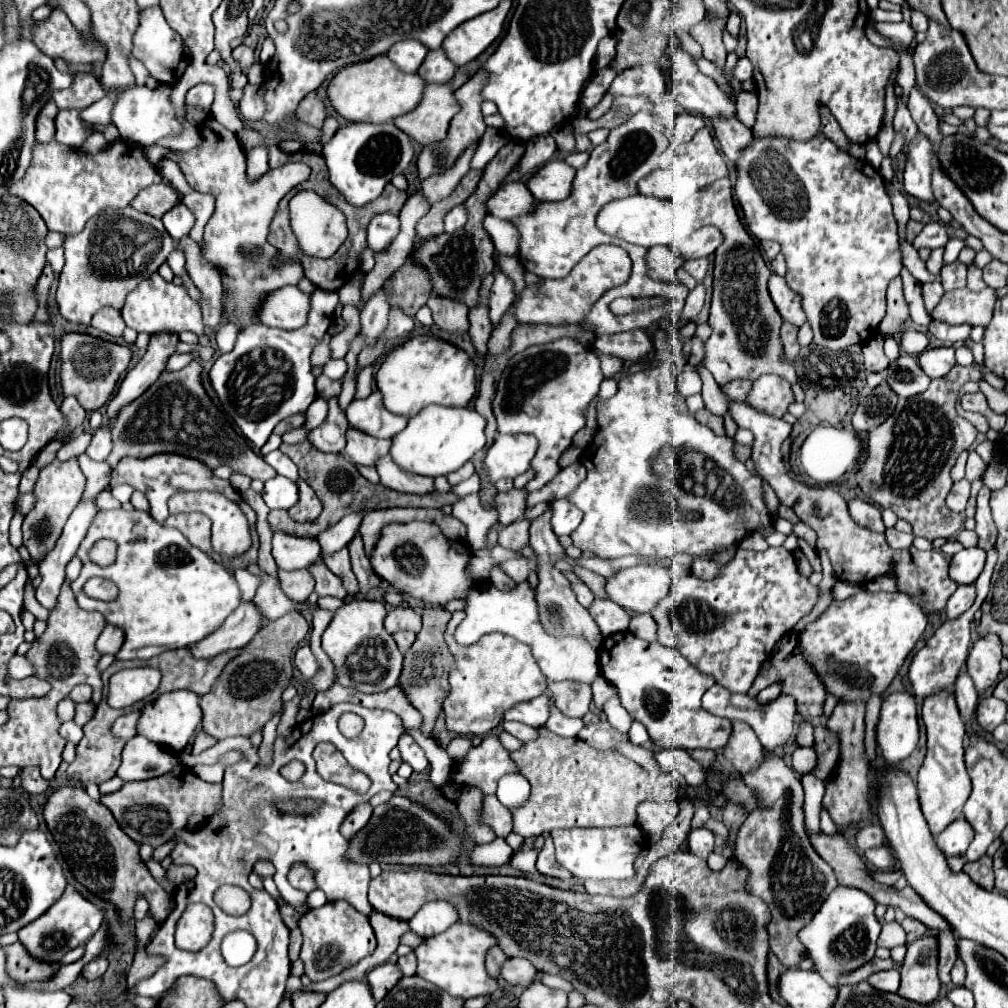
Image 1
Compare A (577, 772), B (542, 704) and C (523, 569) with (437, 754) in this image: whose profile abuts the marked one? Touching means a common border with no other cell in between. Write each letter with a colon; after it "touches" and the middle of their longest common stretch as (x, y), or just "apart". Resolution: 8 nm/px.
A: apart
B: apart
C: apart

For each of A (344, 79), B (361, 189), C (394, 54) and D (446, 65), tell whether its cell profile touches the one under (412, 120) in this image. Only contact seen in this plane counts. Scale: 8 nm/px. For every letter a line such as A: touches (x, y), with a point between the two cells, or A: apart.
A: touches (415, 106)
B: touches (403, 131)
C: apart
D: touches (438, 83)

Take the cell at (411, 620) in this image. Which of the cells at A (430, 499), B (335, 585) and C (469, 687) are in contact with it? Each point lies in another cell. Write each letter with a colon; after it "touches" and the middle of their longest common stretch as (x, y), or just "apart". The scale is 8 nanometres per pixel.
A: apart
B: apart
C: apart

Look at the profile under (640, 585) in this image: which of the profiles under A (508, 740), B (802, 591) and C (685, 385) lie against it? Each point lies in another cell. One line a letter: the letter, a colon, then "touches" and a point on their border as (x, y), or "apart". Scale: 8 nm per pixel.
A: apart
B: touches (669, 592)
C: apart

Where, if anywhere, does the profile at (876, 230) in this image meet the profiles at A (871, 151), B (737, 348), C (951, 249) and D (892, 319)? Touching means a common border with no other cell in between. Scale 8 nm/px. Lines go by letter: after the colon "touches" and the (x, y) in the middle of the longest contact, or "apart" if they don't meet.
A: touches (870, 163)
B: touches (750, 234)
C: apart
D: touches (886, 301)

